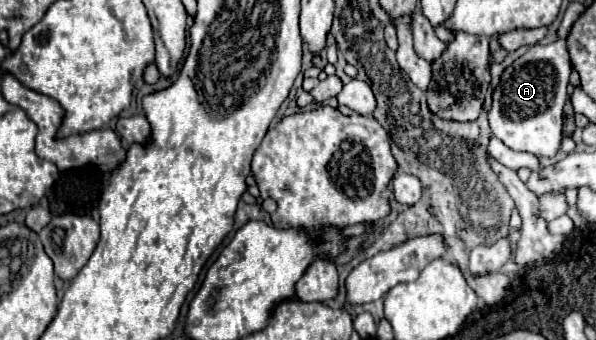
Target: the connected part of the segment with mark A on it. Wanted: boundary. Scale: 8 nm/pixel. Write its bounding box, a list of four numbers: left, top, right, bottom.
[488,39,572,157]

